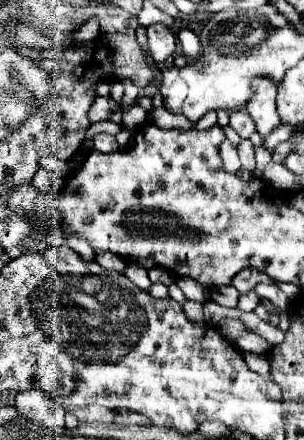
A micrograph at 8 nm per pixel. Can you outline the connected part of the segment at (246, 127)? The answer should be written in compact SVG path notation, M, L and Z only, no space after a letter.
M242 109L230 113L230 127L244 139L248 139L256 131L252 125L252 117L248 117L248 113Z

